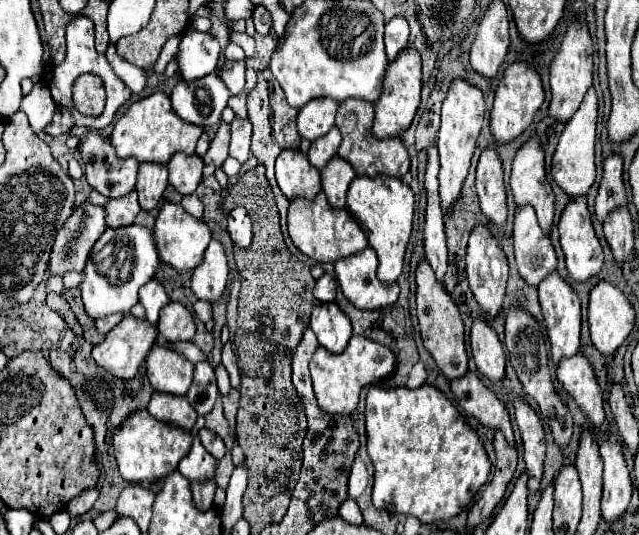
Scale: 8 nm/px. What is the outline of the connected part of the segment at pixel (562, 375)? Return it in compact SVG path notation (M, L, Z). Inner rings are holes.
M577 352L575 356L563 360L557 370L557 380L565 394L569 394L583 416L587 418L589 426L599 428L603 424L603 396L599 384L595 380L595 372L591 364Z

